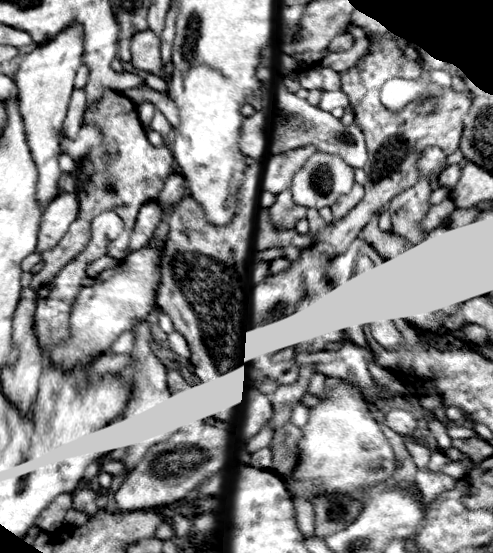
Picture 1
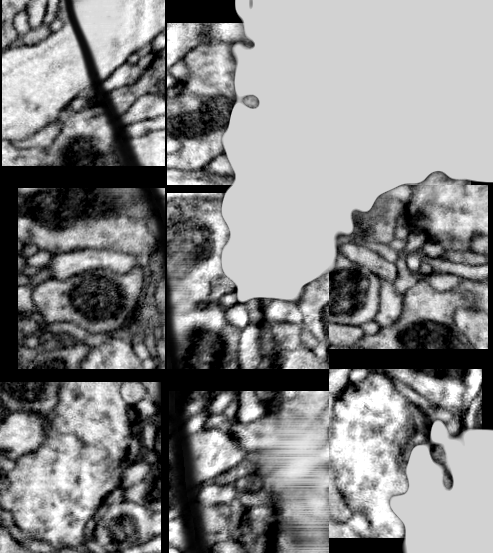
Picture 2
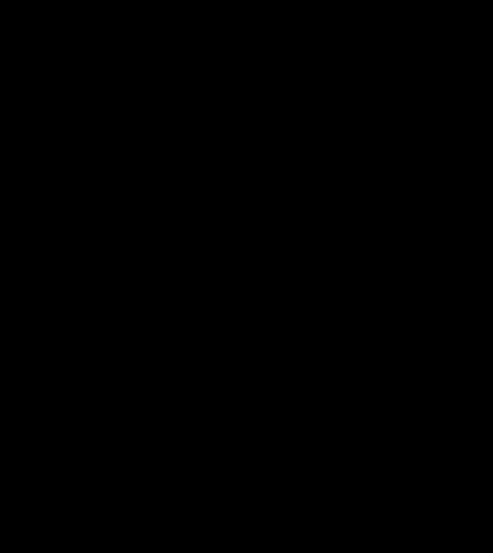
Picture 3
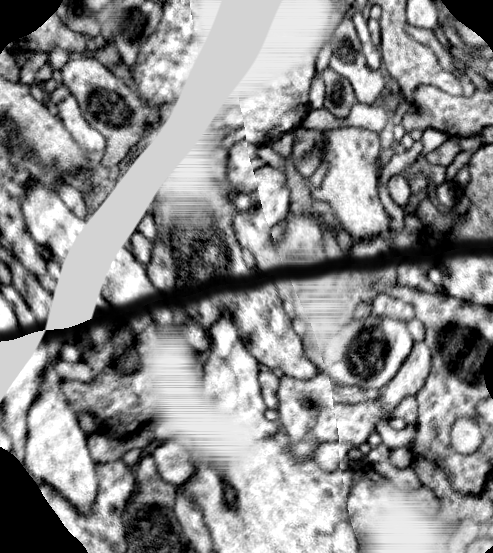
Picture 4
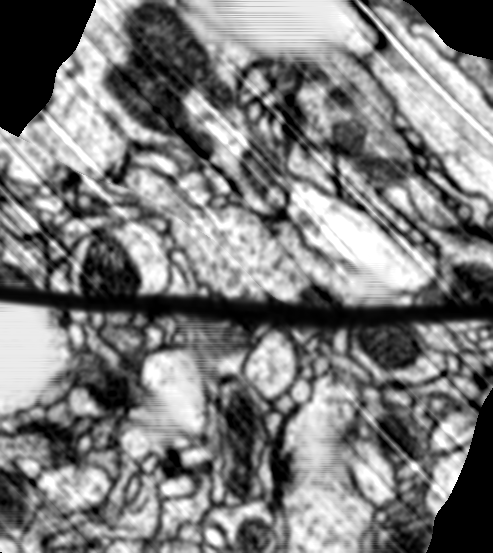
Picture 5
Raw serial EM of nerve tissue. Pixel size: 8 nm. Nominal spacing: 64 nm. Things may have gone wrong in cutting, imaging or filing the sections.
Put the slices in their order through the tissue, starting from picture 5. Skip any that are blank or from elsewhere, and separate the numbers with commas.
5, 2, 4, 1

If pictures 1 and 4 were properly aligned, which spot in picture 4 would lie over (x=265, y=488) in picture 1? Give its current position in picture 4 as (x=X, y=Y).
(x=287, y=116)

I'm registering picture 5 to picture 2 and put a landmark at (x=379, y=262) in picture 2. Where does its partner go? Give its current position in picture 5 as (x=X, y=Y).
(x=92, y=224)

